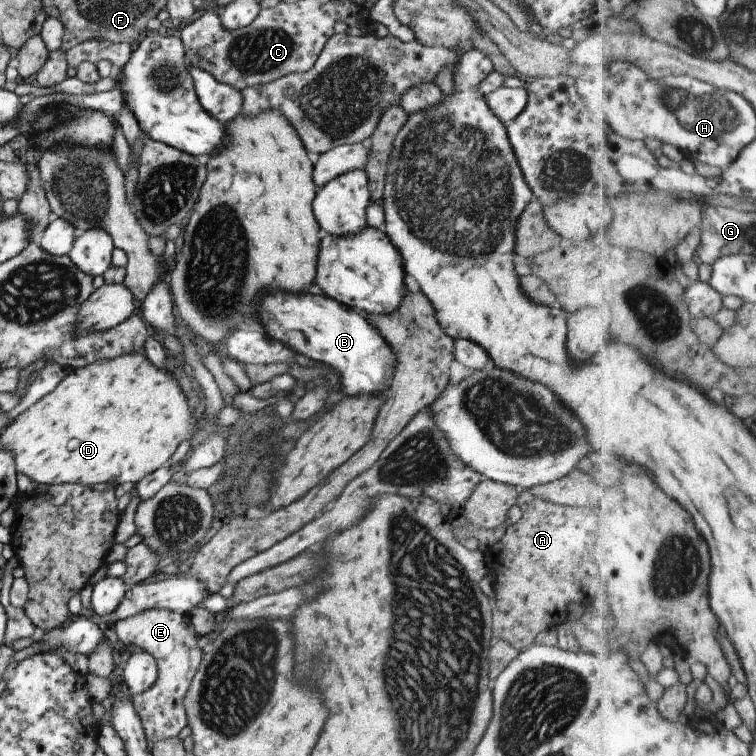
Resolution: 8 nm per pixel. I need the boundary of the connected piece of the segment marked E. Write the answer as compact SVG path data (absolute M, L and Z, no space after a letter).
M148 609L134 616L120 619L114 625L116 641L129 648L136 645L156 659L158 678L150 690L133 696L134 710L138 712L149 745L177 737L189 724L186 695L194 675L204 658L205 649L196 648L200 636L194 631L187 614L168 609Z

